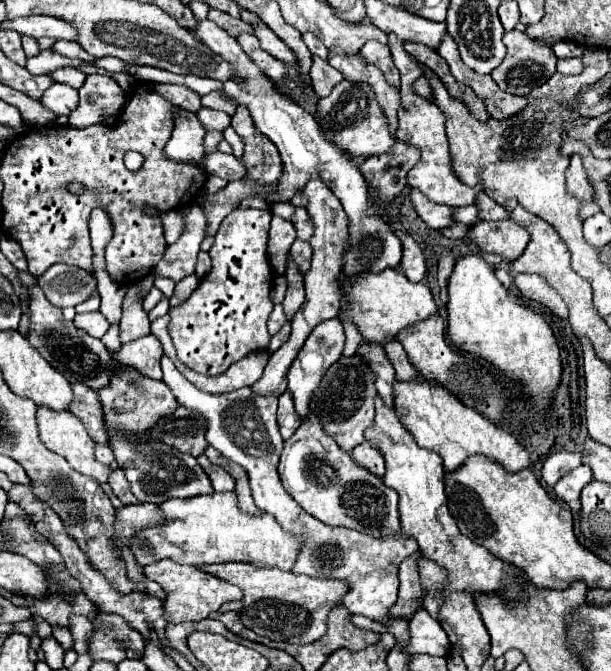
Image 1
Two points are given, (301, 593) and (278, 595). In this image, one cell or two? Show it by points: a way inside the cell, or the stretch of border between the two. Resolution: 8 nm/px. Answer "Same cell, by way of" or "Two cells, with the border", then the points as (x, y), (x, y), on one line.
Same cell, by way of (290, 597)

